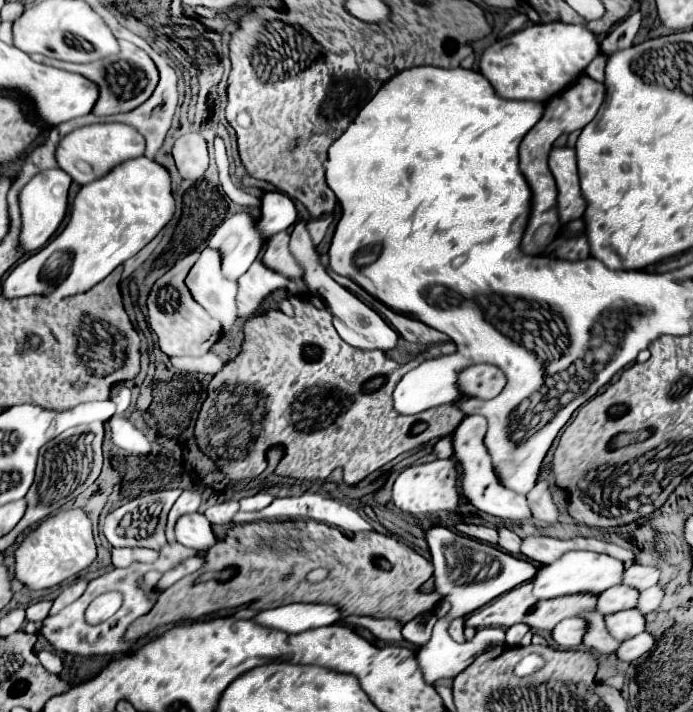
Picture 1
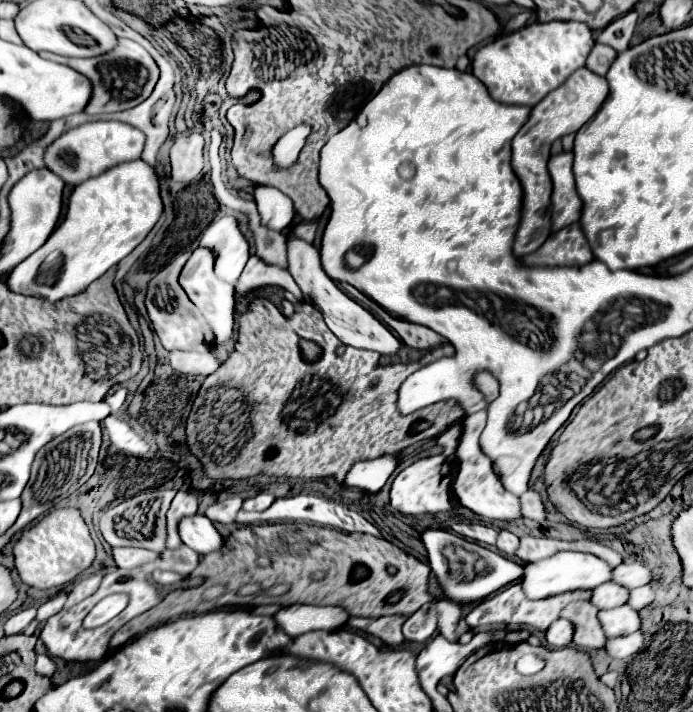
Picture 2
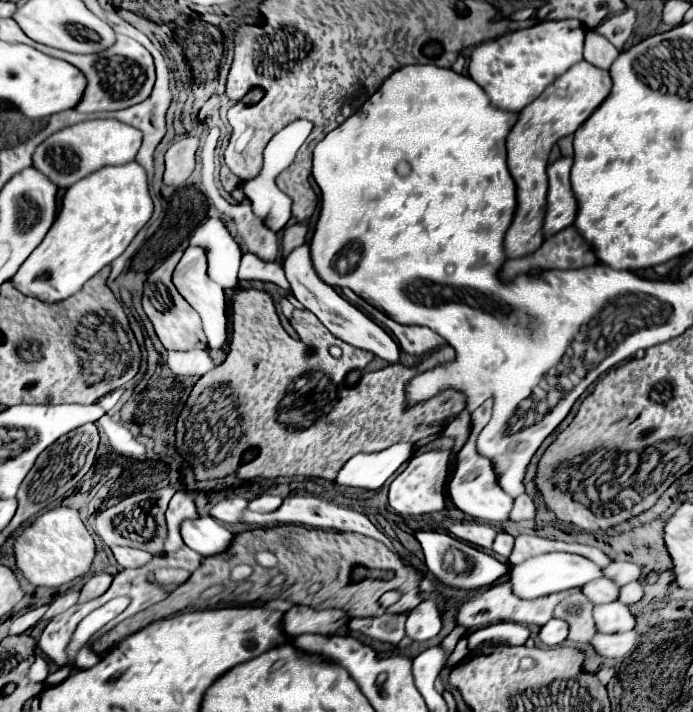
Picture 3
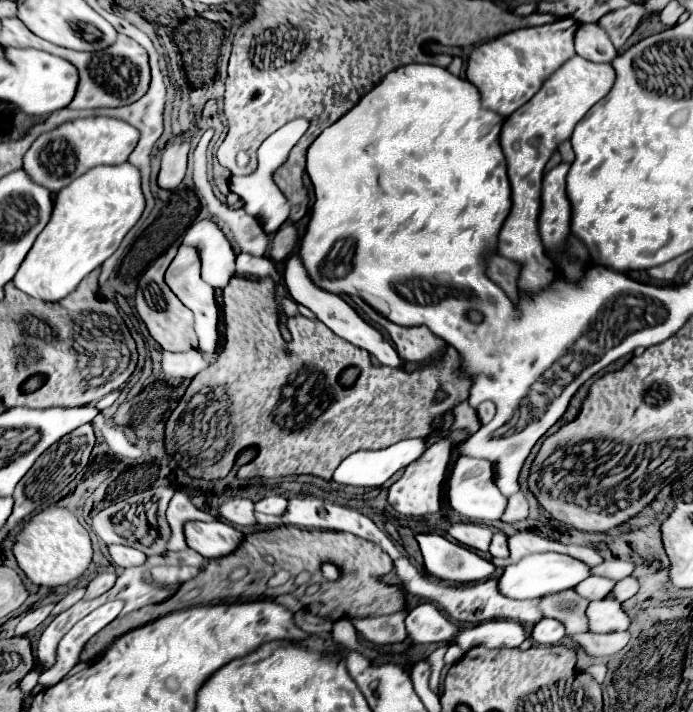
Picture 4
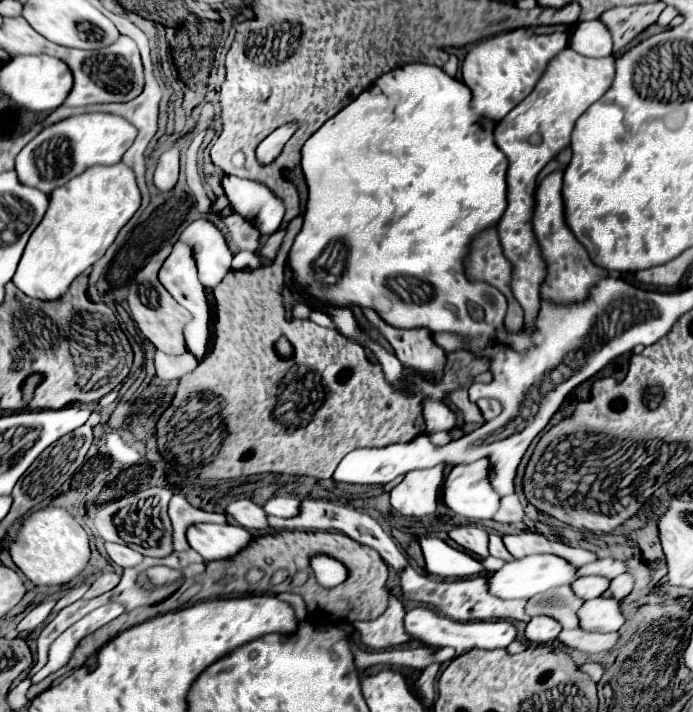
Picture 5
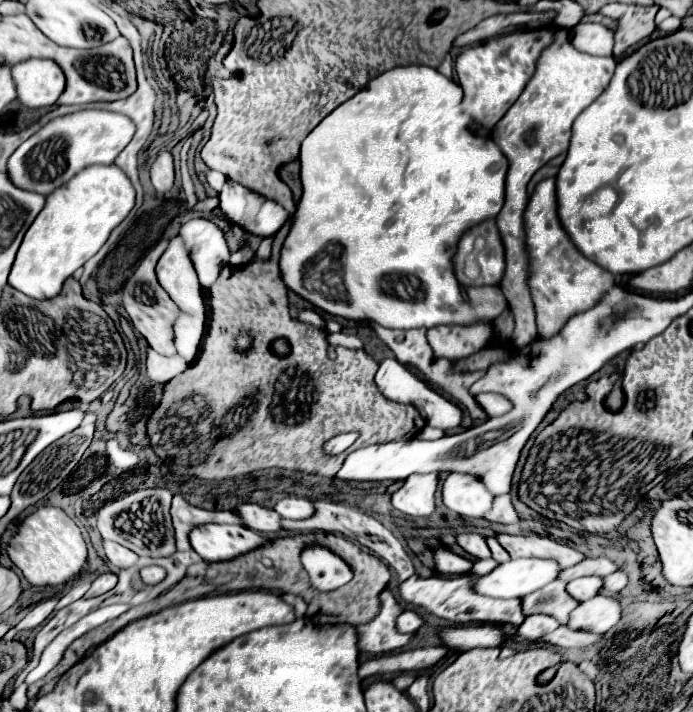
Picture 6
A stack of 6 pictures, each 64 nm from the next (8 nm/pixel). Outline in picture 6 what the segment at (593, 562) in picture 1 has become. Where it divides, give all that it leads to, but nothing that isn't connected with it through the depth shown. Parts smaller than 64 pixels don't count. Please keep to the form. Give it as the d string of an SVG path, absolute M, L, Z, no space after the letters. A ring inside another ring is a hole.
M518 558L500 564L474 584L476 592L492 598L524 598L554 582L562 572L556 560L548 558Z

